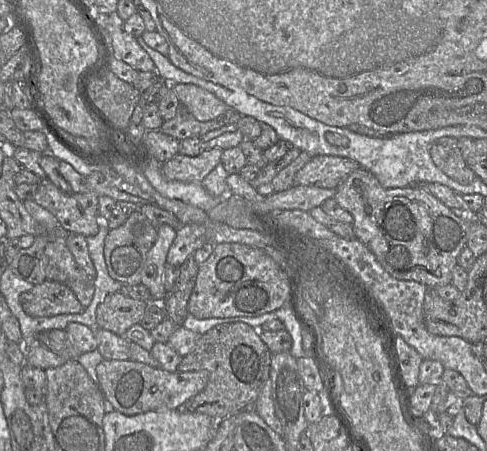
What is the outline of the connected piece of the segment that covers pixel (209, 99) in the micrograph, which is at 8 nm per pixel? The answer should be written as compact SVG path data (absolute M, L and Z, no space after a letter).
M193 84L170 85L180 105L197 121L207 122L223 115L229 107L214 94Z

